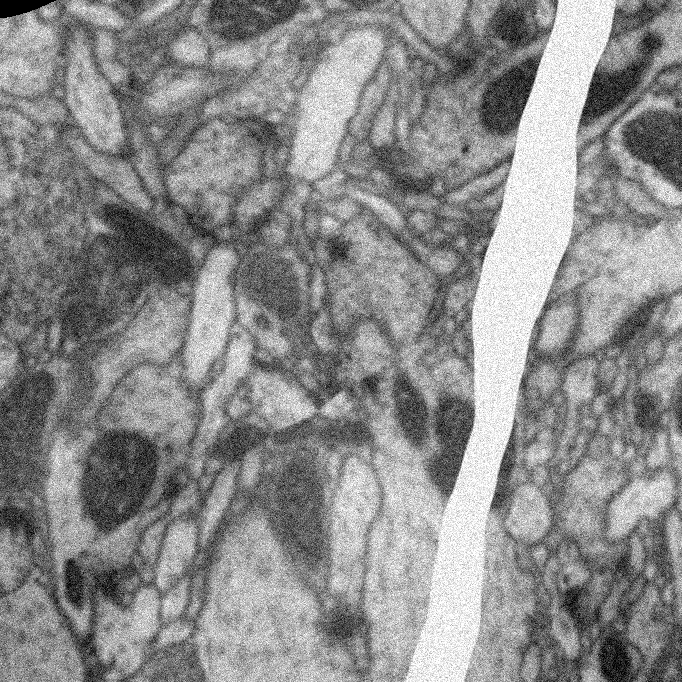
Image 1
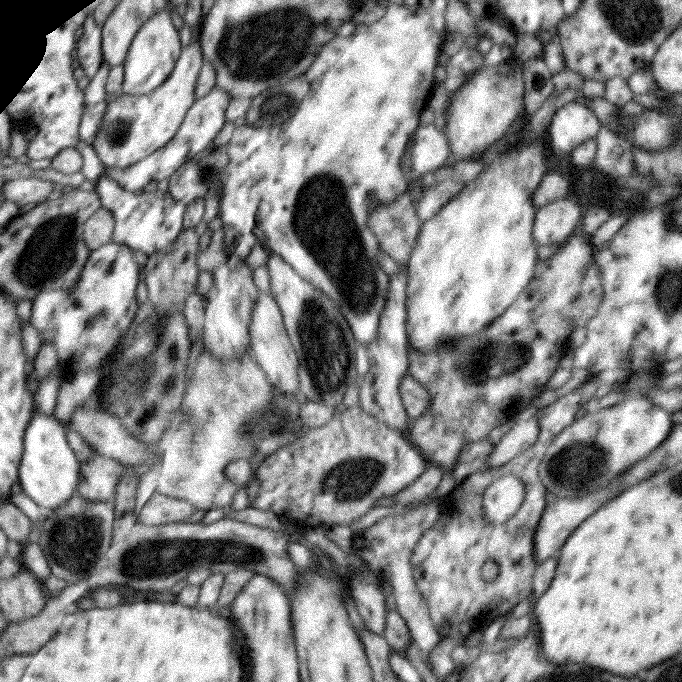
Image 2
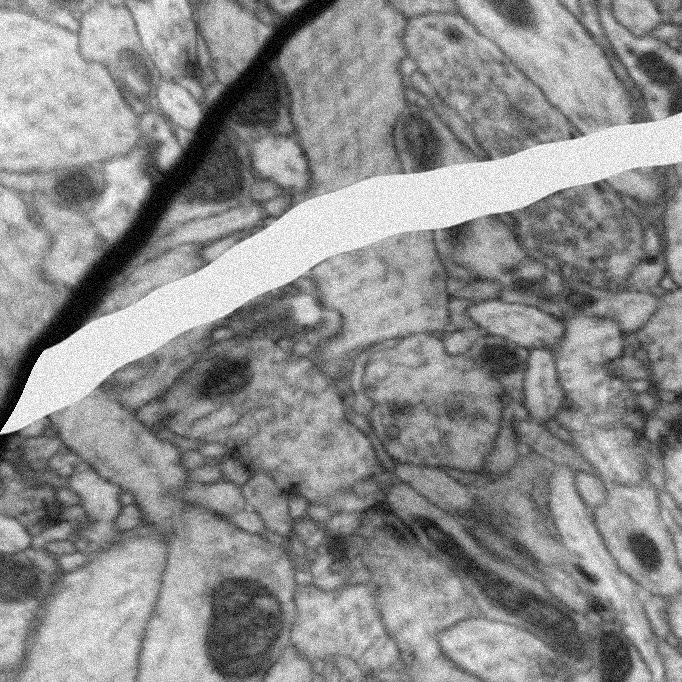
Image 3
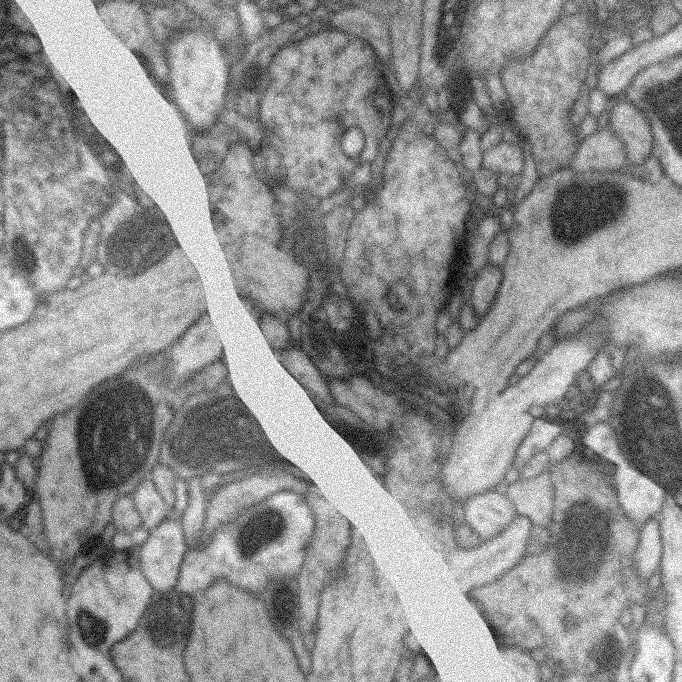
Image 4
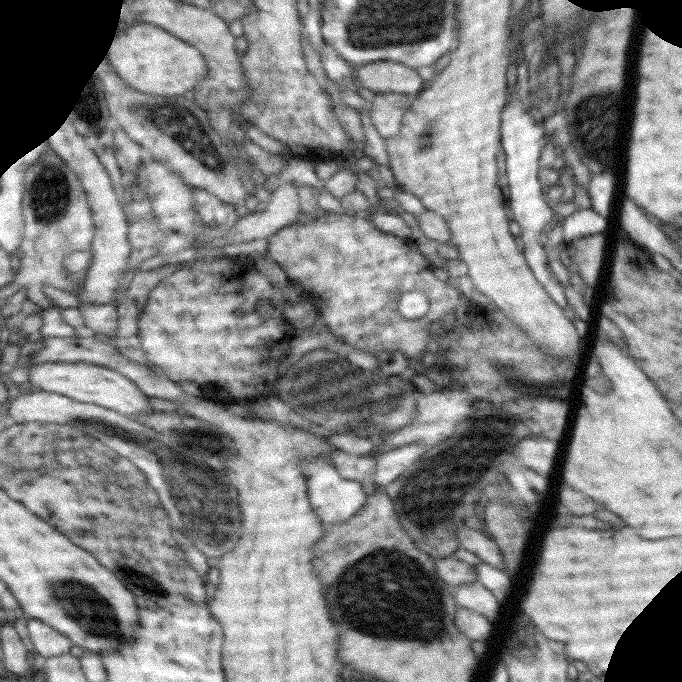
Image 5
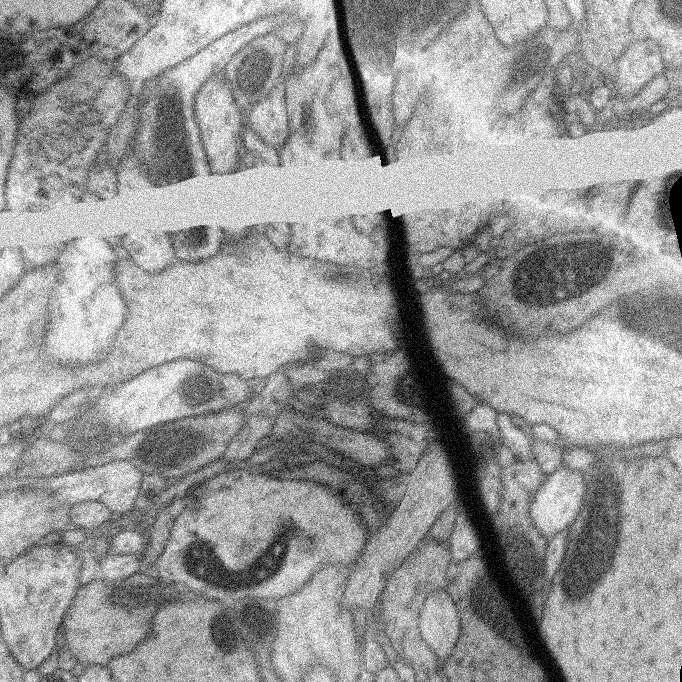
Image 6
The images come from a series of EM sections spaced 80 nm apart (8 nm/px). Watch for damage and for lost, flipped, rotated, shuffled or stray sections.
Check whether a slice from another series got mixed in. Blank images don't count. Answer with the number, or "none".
2

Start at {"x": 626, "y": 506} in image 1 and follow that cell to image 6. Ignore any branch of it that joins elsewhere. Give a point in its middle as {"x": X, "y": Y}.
{"x": 558, "y": 504}

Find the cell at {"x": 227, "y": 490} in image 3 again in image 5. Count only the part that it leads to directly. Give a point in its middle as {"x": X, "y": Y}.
{"x": 432, "y": 223}

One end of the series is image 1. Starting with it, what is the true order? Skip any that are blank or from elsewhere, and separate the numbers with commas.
1, 5, 4, 3, 6

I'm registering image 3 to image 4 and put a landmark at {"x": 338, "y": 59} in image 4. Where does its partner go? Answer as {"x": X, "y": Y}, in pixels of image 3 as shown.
{"x": 468, "y": 430}

